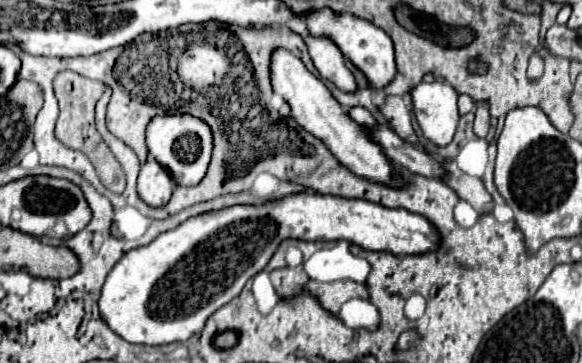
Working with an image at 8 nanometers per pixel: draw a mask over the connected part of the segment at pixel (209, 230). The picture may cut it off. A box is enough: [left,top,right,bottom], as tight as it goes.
[98,194,440,346]

